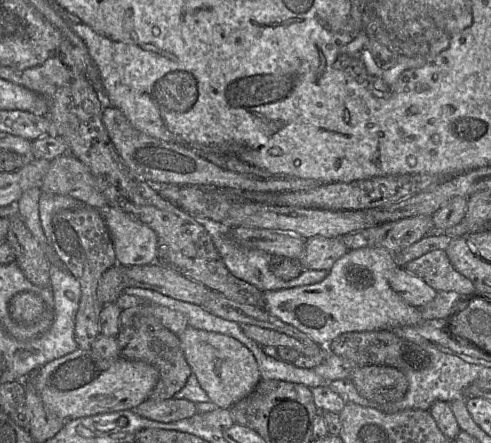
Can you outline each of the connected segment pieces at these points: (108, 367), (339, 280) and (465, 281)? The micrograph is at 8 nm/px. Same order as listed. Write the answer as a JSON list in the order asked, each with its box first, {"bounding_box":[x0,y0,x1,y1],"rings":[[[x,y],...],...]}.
[{"bounding_box":[28,349,159,421],"rings":[[[78,349],[53,360],[28,376],[43,403],[66,421],[96,414],[133,410],[146,401],[159,379],[158,370],[142,361],[98,356],[92,349]]]},{"bounding_box":[263,248,424,345],"rings":[[[386,248],[351,250],[334,263],[322,281],[263,292],[264,309],[307,334],[318,345],[327,345],[345,332],[420,325],[424,322],[420,309],[407,303],[390,287],[389,278],[396,268],[394,254]]]},{"bounding_box":[404,250,475,296],"rings":[[[434,250],[410,261],[404,267],[437,292],[453,291],[463,296],[475,294],[473,282],[458,272],[444,250]]]}]

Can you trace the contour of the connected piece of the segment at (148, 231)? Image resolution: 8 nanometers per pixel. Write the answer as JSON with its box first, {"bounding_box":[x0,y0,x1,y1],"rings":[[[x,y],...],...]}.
{"bounding_box":[105,207,157,266],"rings":[[[120,207],[105,209],[105,221],[121,266],[154,264],[157,259],[156,232]]]}

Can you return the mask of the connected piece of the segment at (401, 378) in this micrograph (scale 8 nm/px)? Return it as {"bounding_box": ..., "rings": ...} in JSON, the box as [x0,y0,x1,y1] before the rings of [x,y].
{"bounding_box":[348,366,408,403],"rings":[[[360,366],[355,368],[348,380],[360,396],[377,403],[399,400],[408,389],[405,374],[391,366]]]}

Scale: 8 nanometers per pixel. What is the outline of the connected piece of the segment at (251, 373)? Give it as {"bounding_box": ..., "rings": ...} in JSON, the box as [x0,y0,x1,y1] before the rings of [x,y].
{"bounding_box":[179,326,261,409],"rings":[[[188,326],[179,336],[191,371],[211,402],[219,408],[230,409],[251,394],[261,376],[254,354],[240,341],[228,335],[195,329]]]}

